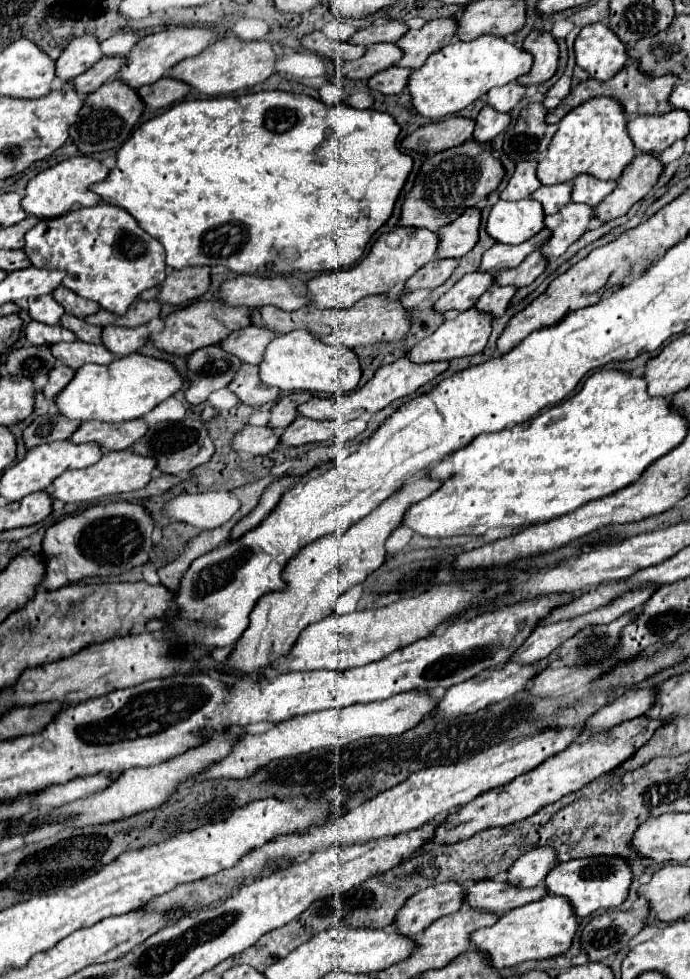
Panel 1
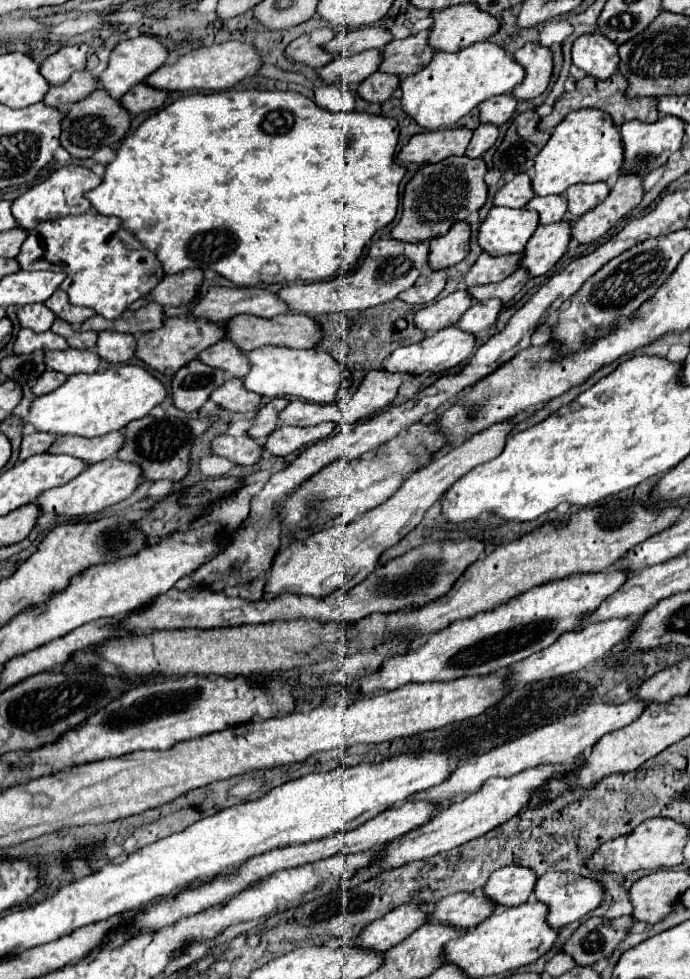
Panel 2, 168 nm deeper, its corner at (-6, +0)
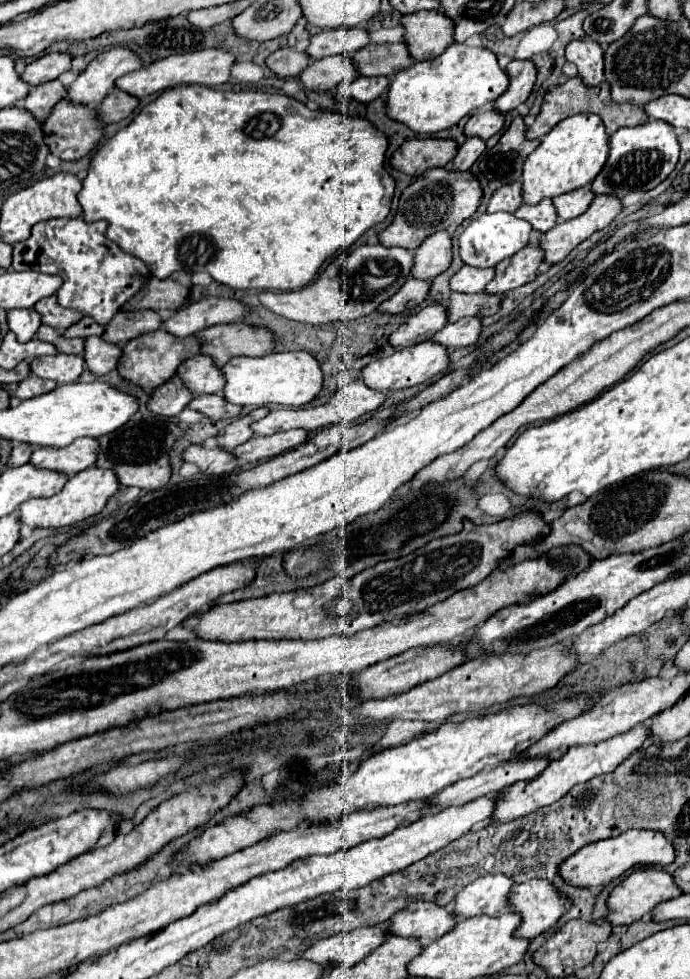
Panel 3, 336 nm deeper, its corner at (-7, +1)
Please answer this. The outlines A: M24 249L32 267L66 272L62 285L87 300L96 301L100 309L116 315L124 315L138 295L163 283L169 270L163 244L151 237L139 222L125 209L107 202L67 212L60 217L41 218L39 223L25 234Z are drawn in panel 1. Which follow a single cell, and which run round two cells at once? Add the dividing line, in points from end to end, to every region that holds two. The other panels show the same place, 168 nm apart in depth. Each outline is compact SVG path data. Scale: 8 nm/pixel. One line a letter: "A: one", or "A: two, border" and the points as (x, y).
A: one

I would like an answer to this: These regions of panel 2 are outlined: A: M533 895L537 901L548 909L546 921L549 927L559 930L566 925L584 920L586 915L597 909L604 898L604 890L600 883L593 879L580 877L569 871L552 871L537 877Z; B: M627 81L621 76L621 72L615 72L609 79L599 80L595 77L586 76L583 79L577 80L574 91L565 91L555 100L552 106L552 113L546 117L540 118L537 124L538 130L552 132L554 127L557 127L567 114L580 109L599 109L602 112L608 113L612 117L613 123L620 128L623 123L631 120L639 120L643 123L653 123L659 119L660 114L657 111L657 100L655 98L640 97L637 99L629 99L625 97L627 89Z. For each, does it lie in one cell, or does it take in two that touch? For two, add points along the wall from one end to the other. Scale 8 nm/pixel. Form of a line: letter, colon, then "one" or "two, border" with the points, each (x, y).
A: one
B: one

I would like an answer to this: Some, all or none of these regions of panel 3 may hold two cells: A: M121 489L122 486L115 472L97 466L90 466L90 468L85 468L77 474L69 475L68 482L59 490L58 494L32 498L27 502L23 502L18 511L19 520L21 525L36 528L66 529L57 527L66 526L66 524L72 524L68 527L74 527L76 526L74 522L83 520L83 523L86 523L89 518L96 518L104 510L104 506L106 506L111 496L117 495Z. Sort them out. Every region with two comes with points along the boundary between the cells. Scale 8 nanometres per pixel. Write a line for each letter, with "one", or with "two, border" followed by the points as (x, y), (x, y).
A: one

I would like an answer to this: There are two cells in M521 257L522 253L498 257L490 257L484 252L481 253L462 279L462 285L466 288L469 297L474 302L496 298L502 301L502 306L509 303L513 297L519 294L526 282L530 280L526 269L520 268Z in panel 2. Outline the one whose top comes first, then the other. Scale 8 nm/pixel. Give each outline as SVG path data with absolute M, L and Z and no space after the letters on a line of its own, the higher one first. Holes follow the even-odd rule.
M481 253L462 279L463 287L487 285L503 281L520 268L522 253L490 257Z
M517 268L512 275L503 279L503 281L465 288L467 294L474 302L496 298L502 301L502 306L504 306L519 294L528 280L530 280L530 276L526 269Z

